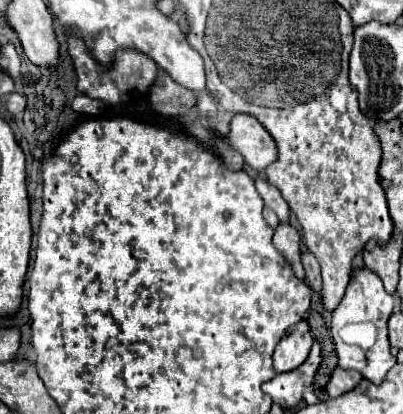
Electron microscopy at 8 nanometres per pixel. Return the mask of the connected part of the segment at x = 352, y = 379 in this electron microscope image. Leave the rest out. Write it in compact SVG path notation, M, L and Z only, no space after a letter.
M336 367L336 371L330 377L326 391L330 397L340 397L342 393L354 389L360 381L362 381L362 375L358 371L346 371L342 367Z

